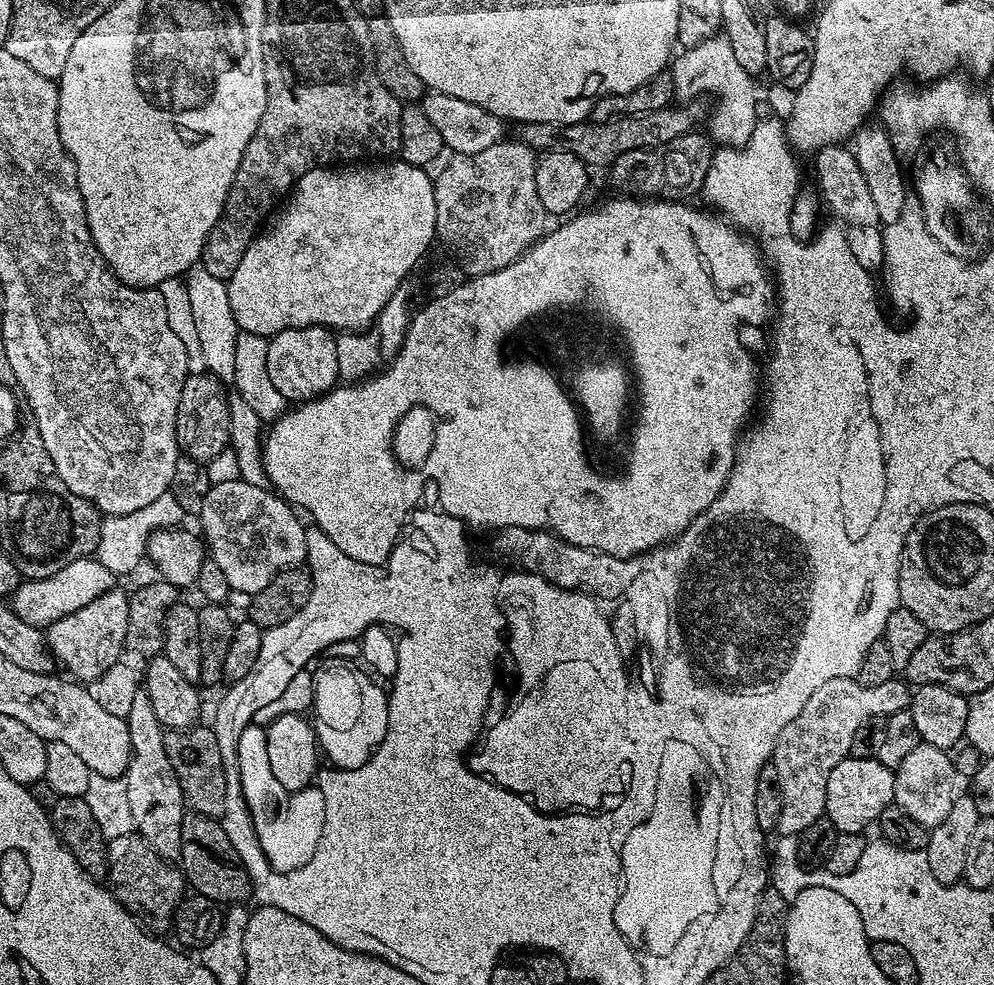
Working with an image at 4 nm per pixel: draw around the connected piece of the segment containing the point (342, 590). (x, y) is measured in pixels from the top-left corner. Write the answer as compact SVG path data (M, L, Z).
M309 527L305 536L306 567L312 574L312 593L306 606L302 606L302 610L298 610L298 614L294 614L290 622L264 629L262 650L258 650L258 662L254 662L254 670L250 670L246 678L235 681L229 687L232 689L221 698L220 705L216 708L214 731L222 746L236 744L236 736L240 736L240 728L248 724L248 716L252 716L252 712L256 712L260 704L271 709L279 700L292 700L293 705L299 706L305 700L306 694L314 691L316 685L314 678L320 676L320 646L322 644L328 644L332 640L346 638L346 636L362 636L370 629L372 608L368 608L368 604L372 604L372 592L368 592L368 588L372 588L372 576L368 576L368 564L350 558L350 554L342 554L342 550L338 550L338 546L334 546L334 542L326 538L321 528Z

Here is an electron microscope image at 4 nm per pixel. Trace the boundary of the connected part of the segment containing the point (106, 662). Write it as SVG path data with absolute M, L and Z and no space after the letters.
M118 591L102 594L88 606L58 618L46 628L48 651L53 661L69 672L65 672L69 677L80 682L93 682L125 655L129 593Z

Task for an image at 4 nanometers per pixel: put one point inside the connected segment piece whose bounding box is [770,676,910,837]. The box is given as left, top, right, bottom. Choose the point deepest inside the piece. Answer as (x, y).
(819, 736)

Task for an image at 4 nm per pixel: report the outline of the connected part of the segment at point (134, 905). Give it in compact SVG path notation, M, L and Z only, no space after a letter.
M135 830L128 836L108 841L108 879L106 884L112 897L119 904L124 905L140 921L141 925L152 930L160 930L156 928L164 928L171 922L172 915L175 914L176 907L180 904L180 899L183 898L184 892L186 893L186 881L179 867L175 863L164 860L158 854L154 854L154 846L150 846L150 842L146 842L146 838L142 838L140 833Z

